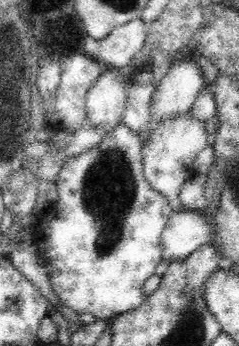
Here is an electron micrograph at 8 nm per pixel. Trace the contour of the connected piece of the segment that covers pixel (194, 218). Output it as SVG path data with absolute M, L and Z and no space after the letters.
M173 211L160 238L162 258L185 259L202 244L212 243L212 222L197 211Z

